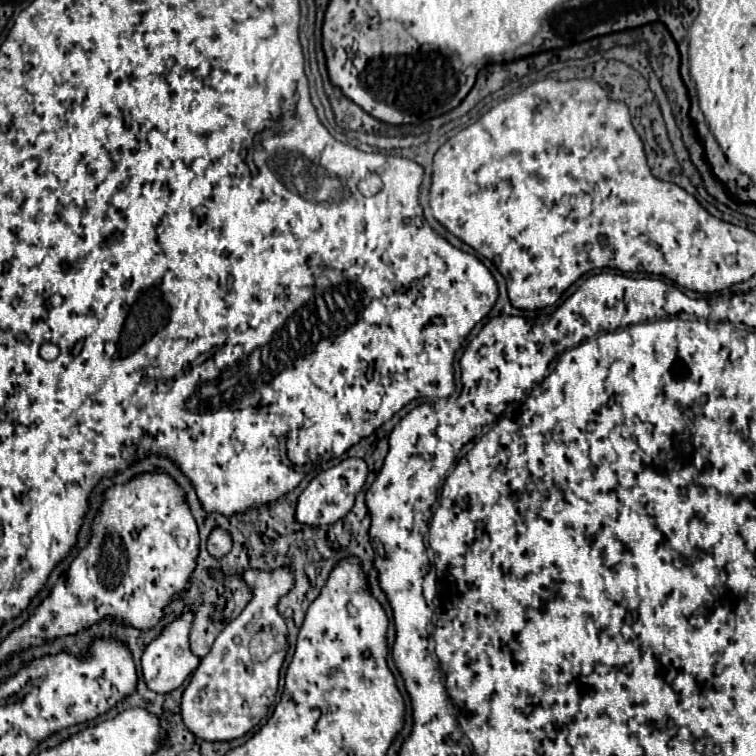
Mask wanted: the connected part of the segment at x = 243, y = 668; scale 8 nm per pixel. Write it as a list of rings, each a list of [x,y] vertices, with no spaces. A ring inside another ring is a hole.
[[[277,568],[271,572],[247,570],[245,582],[253,588],[251,602],[215,638],[211,652],[205,658],[201,658],[181,698],[183,724],[197,738],[207,742],[241,738],[263,720],[263,716],[267,714],[269,706],[275,700],[279,670],[287,654],[287,650],[277,650],[265,660],[255,660],[249,652],[249,642],[255,632],[265,628],[271,628],[273,634],[287,634],[287,625],[277,610],[277,602],[293,586],[293,570],[291,568]]]

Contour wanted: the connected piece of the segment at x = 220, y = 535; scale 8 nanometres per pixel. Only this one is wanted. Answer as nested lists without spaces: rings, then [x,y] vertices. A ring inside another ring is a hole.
[[[215,528],[209,536],[209,542],[207,542],[207,550],[211,552],[213,558],[223,558],[229,550],[231,550],[231,536],[223,530],[223,528]]]

